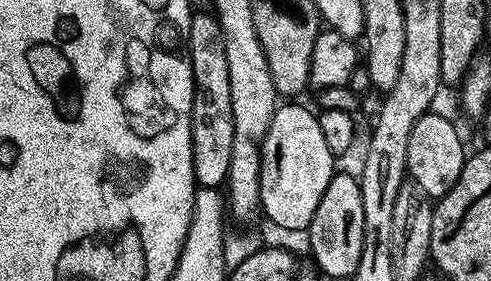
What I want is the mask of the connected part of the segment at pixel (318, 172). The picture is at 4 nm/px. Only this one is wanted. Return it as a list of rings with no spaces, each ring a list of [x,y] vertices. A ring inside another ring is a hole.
[[[286,102],[274,109],[272,126],[268,130],[266,140],[262,144],[262,173],[260,174],[260,198],[262,199],[261,211],[267,216],[272,223],[278,228],[291,228],[292,231],[298,232],[309,229],[312,222],[312,214],[316,214],[316,206],[320,206],[320,198],[324,198],[324,190],[328,190],[328,182],[333,178],[336,171],[336,158],[328,150],[328,145],[324,142],[324,134],[320,134],[320,122],[317,115],[306,108],[301,108],[298,102]]]

